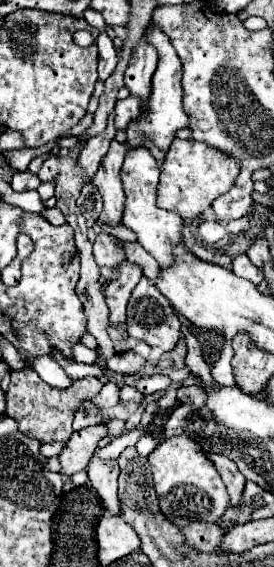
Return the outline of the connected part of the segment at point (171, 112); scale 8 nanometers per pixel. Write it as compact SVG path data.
M149 24L145 28L145 38L151 46L155 46L157 54L159 54L159 64L157 64L157 70L155 70L155 76L153 76L153 92L151 92L151 98L149 98L149 110L151 114L141 114L135 122L129 124L129 128L125 130L127 132L127 138L129 138L129 144L135 148L135 146L143 146L141 142L141 136L147 136L153 140L153 144L161 150L167 150L169 144L173 142L175 138L175 132L181 130L181 128L187 128L187 114L183 112L183 104L181 104L181 98L183 98L183 86L181 86L181 60L177 58L177 52L173 50L169 38L161 32L159 26L155 24Z

